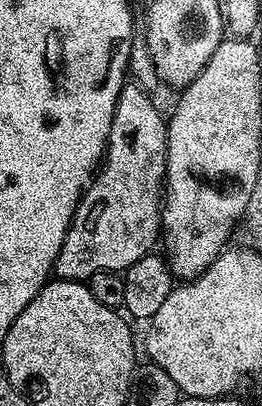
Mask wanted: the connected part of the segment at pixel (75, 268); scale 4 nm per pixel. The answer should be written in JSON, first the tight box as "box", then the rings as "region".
{"box":[54,130,167,282],"region":[[[109,130],[109,138],[107,139],[107,150],[105,153],[105,163],[98,169],[97,175],[103,179],[103,232],[97,232],[99,228],[91,226],[91,220],[87,220],[87,210],[85,210],[85,198],[82,196],[79,204],[75,207],[75,213],[71,219],[71,225],[67,227],[67,233],[64,241],[61,242],[61,248],[55,258],[54,275],[60,280],[78,280],[80,282],[90,281],[93,274],[98,272],[117,272],[124,273],[129,266],[133,266],[133,262],[137,262],[142,256],[148,255],[152,251],[151,248],[155,244],[155,239],[161,236],[161,185],[164,183],[167,174],[167,130],[143,130],[143,132],[114,132]]]}

